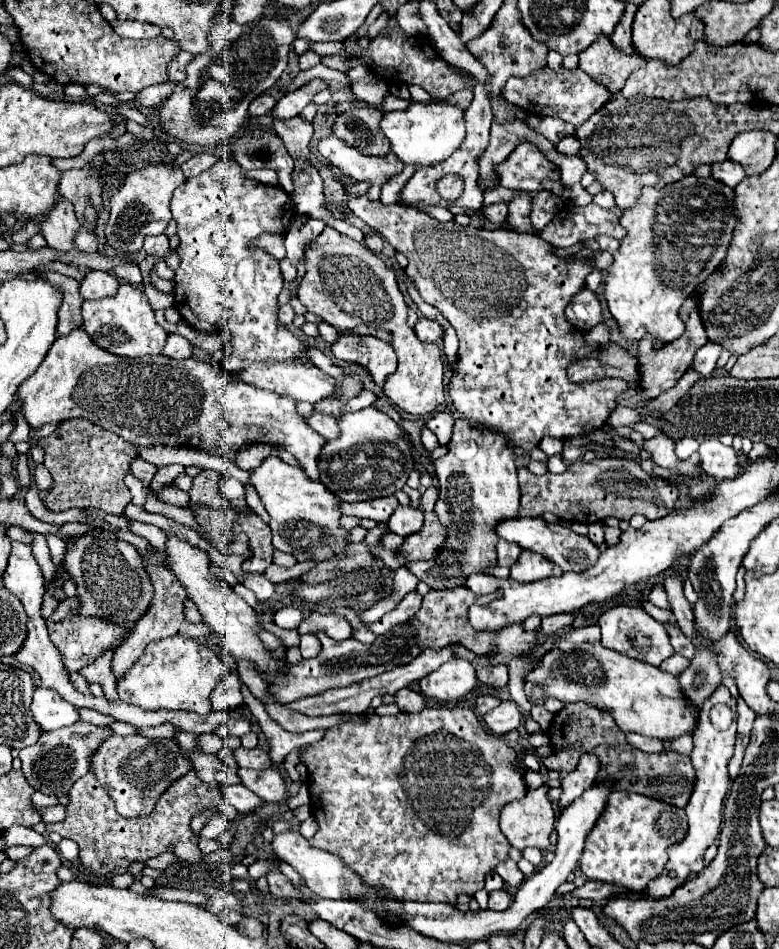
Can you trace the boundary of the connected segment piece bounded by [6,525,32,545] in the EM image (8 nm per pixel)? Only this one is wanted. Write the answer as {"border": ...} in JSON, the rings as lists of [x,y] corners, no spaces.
{"border":[[[10,525],[6,527],[6,535],[12,539],[12,541],[22,541],[22,543],[32,543],[32,537],[28,537],[28,533],[24,533],[24,529],[16,527],[16,525]]]}

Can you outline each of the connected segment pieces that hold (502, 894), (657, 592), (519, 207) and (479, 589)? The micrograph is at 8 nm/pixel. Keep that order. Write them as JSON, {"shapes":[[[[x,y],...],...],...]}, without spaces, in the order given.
{"shapes":[[[[492,891],[490,893],[488,909],[492,909],[492,911],[506,911],[508,907],[510,907],[510,895],[506,891]]],[[[656,583],[656,585],[654,585],[654,589],[652,589],[652,603],[658,605],[658,607],[662,607],[662,609],[666,609],[666,611],[672,611],[672,609],[670,609],[670,603],[668,603],[668,599],[666,599],[666,591],[664,591],[662,583]]],[[[516,191],[510,201],[508,223],[518,233],[538,233],[530,227],[530,211],[532,211],[532,193],[534,191]]],[[[478,573],[467,577],[466,586],[476,594],[488,594],[500,589],[498,584],[494,584],[494,577]]]]}

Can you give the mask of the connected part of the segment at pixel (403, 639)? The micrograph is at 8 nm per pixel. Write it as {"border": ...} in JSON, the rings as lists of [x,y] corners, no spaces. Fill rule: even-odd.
{"border":[[[400,625],[400,629],[394,627],[394,629],[386,631],[384,635],[378,635],[372,645],[364,645],[356,639],[334,641],[322,633],[322,651],[314,659],[302,661],[300,665],[288,665],[290,673],[284,679],[276,679],[274,685],[270,687],[270,693],[274,695],[274,699],[278,699],[282,703],[292,703],[302,697],[324,693],[326,689],[346,687],[346,685],[380,675],[380,673],[372,673],[372,665],[374,667],[380,665],[380,667],[384,667],[384,671],[388,671],[388,669],[394,669],[396,665],[410,663],[416,655],[420,655],[416,639],[402,625]]]}

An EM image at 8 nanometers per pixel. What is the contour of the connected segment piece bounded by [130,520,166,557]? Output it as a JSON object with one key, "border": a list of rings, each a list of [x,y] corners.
{"border":[[[130,520],[130,529],[136,535],[146,537],[152,545],[158,545],[158,549],[162,549],[162,555],[166,557],[166,533],[162,529],[150,524],[145,524],[139,521]]]}

